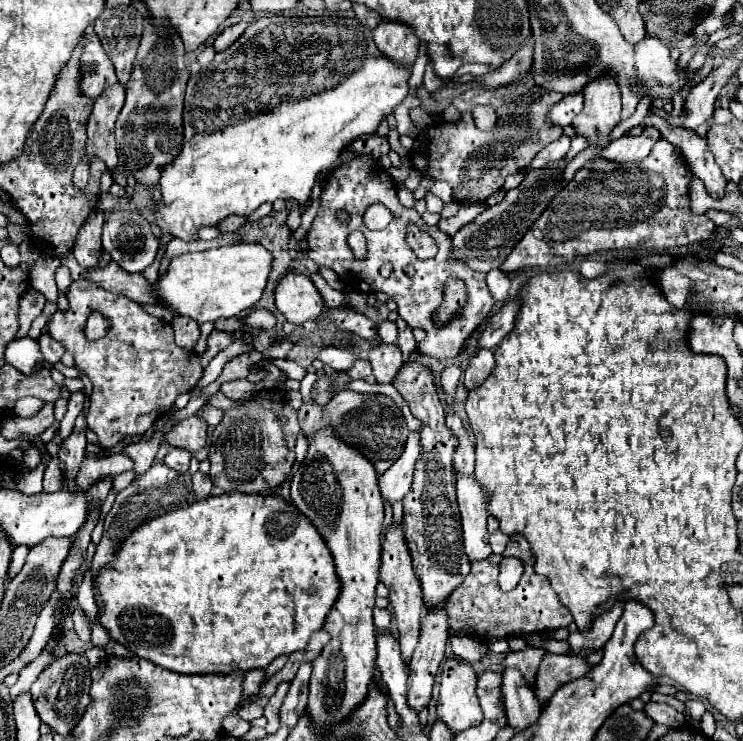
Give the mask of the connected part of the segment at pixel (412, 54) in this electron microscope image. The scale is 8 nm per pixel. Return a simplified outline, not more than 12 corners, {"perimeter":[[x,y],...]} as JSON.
{"perimeter":[[382,20],[374,44],[394,64],[410,68],[420,40],[412,28]]}

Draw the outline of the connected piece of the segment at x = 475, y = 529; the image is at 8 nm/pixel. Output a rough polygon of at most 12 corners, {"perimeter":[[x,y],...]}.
{"perimeter":[[456,480],[464,550],[470,562],[492,554],[488,496],[476,480]]}

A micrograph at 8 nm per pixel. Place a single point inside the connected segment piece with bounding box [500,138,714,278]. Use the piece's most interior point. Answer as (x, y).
(606, 207)

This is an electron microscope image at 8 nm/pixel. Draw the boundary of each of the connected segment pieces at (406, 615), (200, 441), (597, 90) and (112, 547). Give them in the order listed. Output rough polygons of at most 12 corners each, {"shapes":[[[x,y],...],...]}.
{"shapes":[[[402,524],[382,544],[388,588],[404,664],[420,636],[420,584]],[[184,418],[162,436],[162,444],[194,452],[204,448],[208,422]],[[600,76],[582,94],[572,120],[590,146],[610,144],[620,124],[620,88]],[[152,464],[116,494],[92,560],[114,560],[140,524],[196,502],[188,472]]]}

